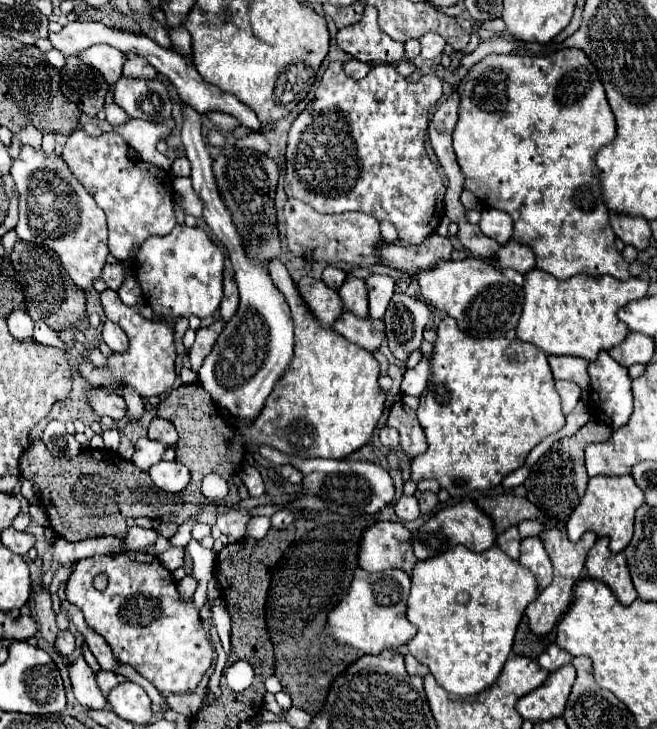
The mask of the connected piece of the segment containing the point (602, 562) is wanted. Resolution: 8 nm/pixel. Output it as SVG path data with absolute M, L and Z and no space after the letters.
M600 537L588 553L586 559L588 575L606 583L622 605L630 605L638 595L630 579L626 557L622 553L612 553L608 549L608 539Z

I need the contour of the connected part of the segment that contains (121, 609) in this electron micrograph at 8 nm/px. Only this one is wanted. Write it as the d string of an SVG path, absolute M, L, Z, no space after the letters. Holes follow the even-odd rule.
M122 551L116 555L96 555L96 557L76 561L74 571L66 583L66 599L68 599L68 603L76 605L84 613L88 627L92 627L100 637L106 639L106 643L110 645L116 659L120 663L132 665L158 691L164 691L164 693L194 691L212 665L214 647L202 627L194 599L180 597L172 573L158 561L158 557L154 557L150 553ZM98 573L108 573L108 577L110 577L108 587L102 591L94 589L94 585L92 585L92 579Z

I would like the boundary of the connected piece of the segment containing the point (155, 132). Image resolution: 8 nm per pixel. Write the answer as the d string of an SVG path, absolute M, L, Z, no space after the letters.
M130 119L126 125L114 127L114 131L140 153L142 161L150 161L156 167L162 167L164 171L170 169L170 159L156 151L156 143L160 139L166 139L174 129L174 119L170 123L150 123L142 119Z

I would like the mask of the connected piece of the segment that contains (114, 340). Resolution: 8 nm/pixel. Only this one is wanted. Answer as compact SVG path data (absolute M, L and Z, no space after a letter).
M104 321L104 327L102 327L102 339L106 341L106 345L112 349L112 351L124 351L128 347L128 337L126 333L112 321Z

